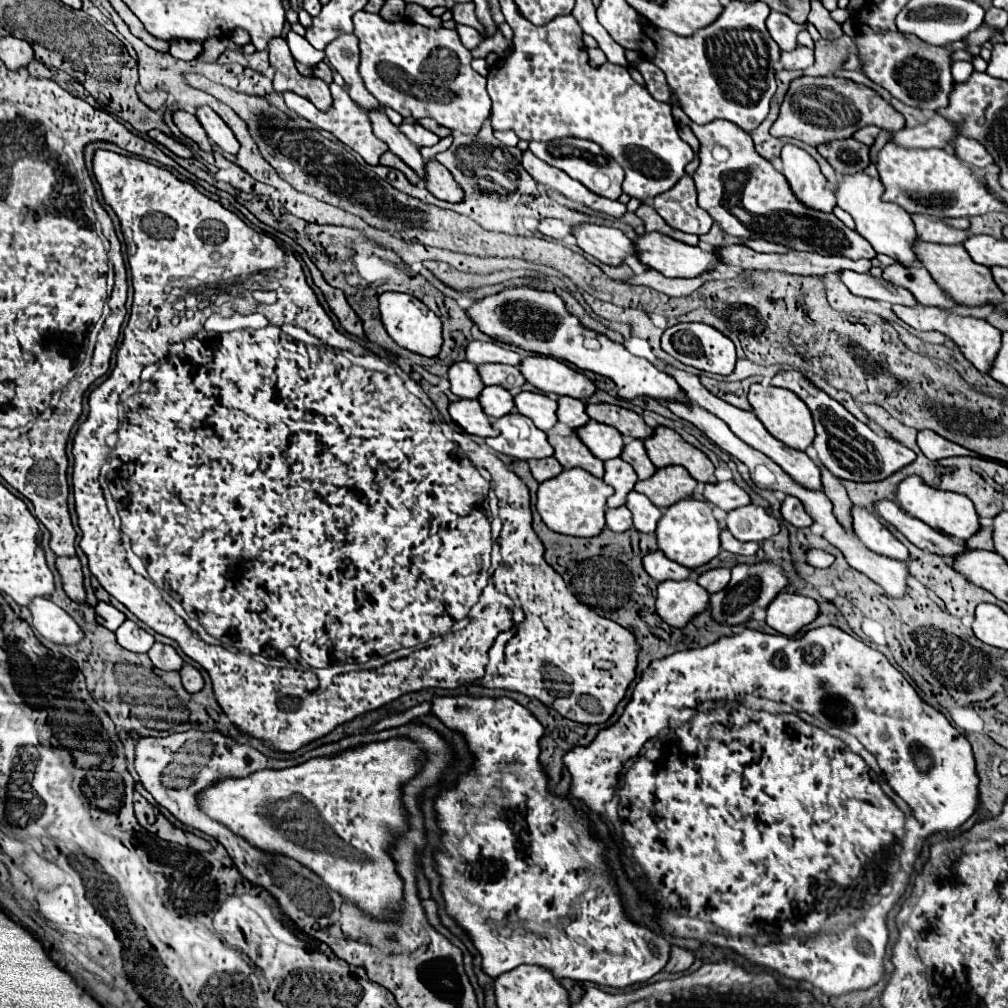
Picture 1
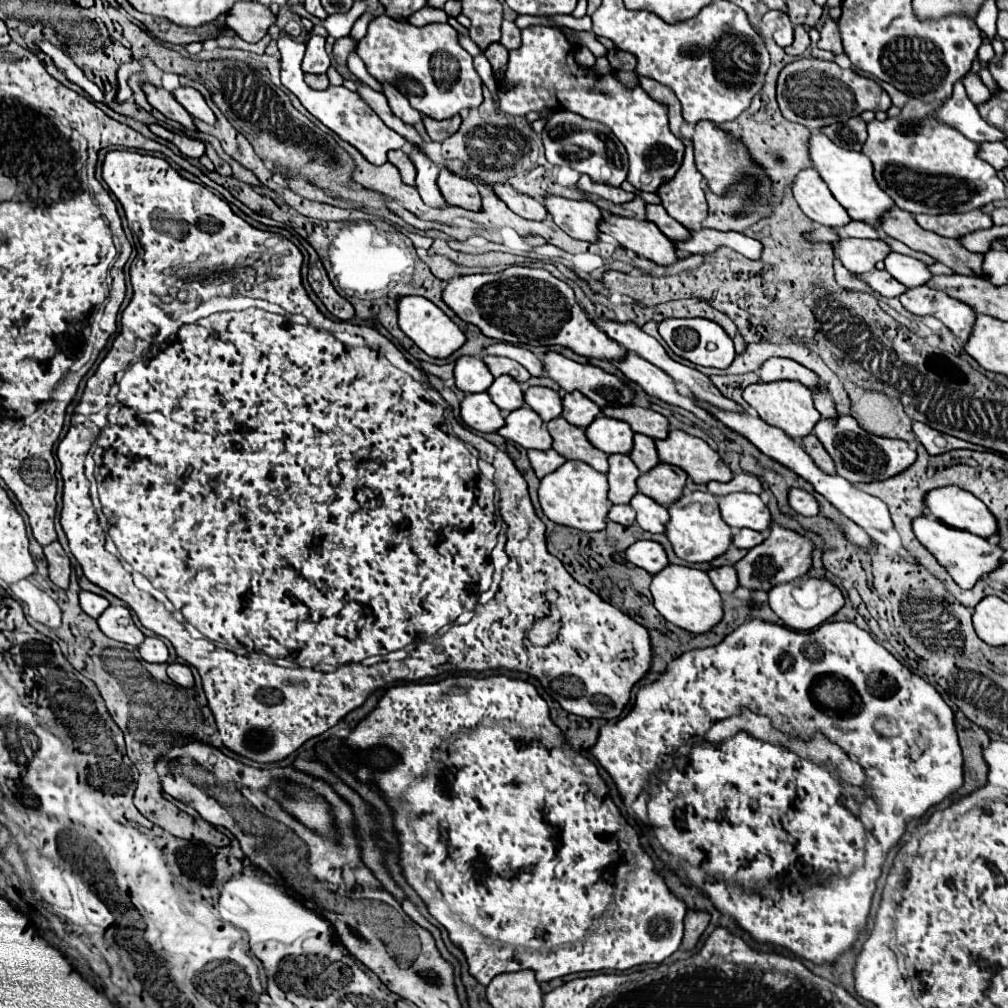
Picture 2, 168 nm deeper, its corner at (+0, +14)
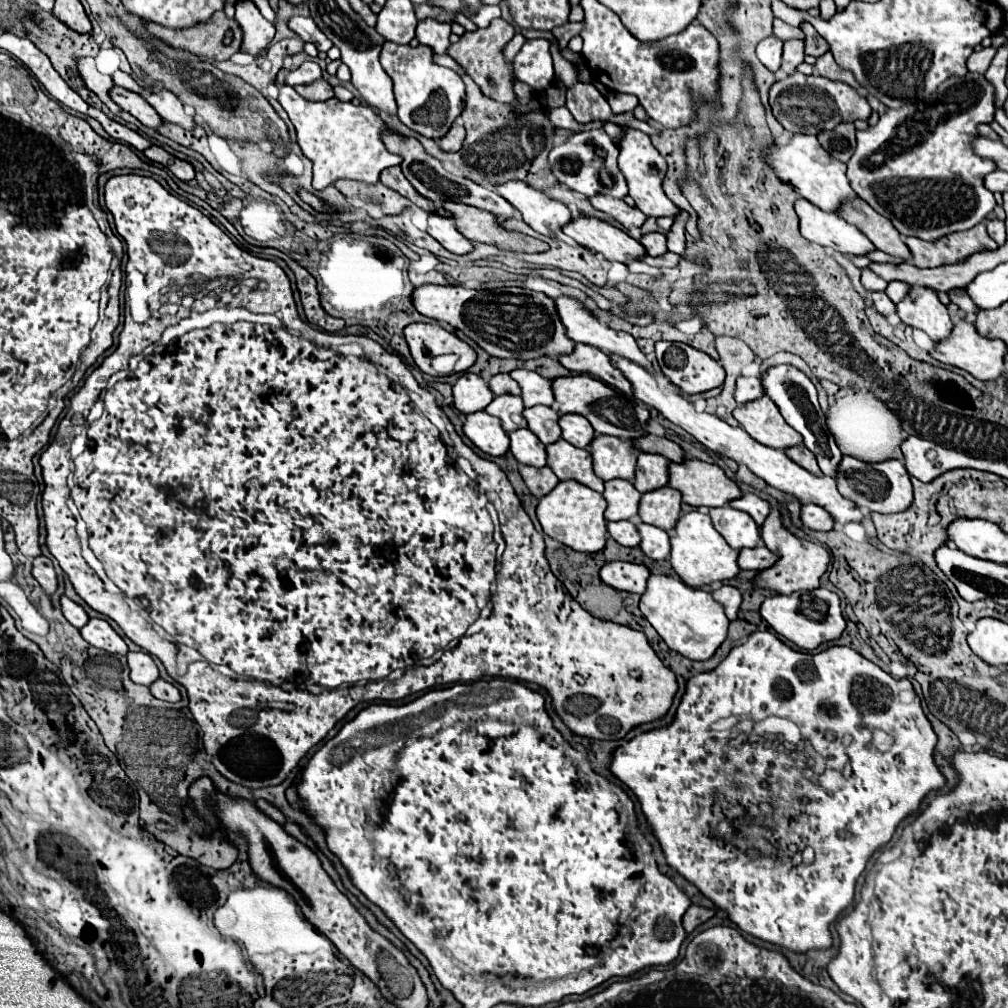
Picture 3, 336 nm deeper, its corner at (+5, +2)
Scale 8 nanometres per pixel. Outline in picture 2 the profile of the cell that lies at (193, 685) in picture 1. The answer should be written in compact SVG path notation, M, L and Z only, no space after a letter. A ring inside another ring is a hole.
M170 661L166 673L180 687L192 687L194 685L194 677L192 677L192 671L190 671L188 665L180 665L180 663L172 663Z

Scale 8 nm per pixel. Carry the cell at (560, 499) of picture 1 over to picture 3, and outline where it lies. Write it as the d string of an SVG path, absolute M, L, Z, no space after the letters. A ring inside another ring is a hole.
M561 481L551 493L539 499L537 519L543 531L561 545L583 553L597 553L605 547L607 539L607 519L603 517L605 507L607 503L601 493L581 485L579 481Z

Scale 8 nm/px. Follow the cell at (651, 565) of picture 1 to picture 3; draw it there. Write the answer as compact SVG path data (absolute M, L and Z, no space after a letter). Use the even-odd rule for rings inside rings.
M613 561L605 563L601 569L601 579L619 589L619 591L629 591L629 593L643 593L647 579L649 579L649 569L639 563L629 563L629 561Z

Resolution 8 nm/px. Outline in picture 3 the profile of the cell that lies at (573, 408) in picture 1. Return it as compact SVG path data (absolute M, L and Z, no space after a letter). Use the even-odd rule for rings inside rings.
M571 413L569 415L561 415L559 427L563 431L563 439L569 441L575 447L587 447L591 443L593 435L595 435L591 423L585 417L575 415L575 413L573 415Z

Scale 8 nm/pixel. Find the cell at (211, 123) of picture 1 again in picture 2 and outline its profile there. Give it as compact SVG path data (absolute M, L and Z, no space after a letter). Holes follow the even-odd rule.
M178 87L178 89L172 91L172 95L192 117L196 117L204 123L214 123L216 121L212 109L206 105L202 95L194 87Z

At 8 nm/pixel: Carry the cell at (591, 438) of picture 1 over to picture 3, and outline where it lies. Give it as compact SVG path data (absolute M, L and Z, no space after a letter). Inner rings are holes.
M597 435L589 445L589 453L593 457L595 473L603 481L609 481L615 477L633 481L635 455L633 455L631 441L609 437L609 435Z

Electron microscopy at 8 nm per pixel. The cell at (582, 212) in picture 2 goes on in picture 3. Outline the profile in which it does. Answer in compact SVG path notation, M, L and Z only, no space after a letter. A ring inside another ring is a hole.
M509 181L499 185L497 193L505 197L517 211L521 211L523 221L529 227L547 237L557 237L557 233L573 219L567 205L549 199L523 181Z

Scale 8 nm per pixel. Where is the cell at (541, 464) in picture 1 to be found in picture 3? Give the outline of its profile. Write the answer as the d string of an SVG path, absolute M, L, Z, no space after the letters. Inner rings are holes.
M519 465L519 473L525 481L525 485L529 487L531 495L541 499L543 495L547 495L557 483L557 475L549 469L549 467L527 467L527 465Z

